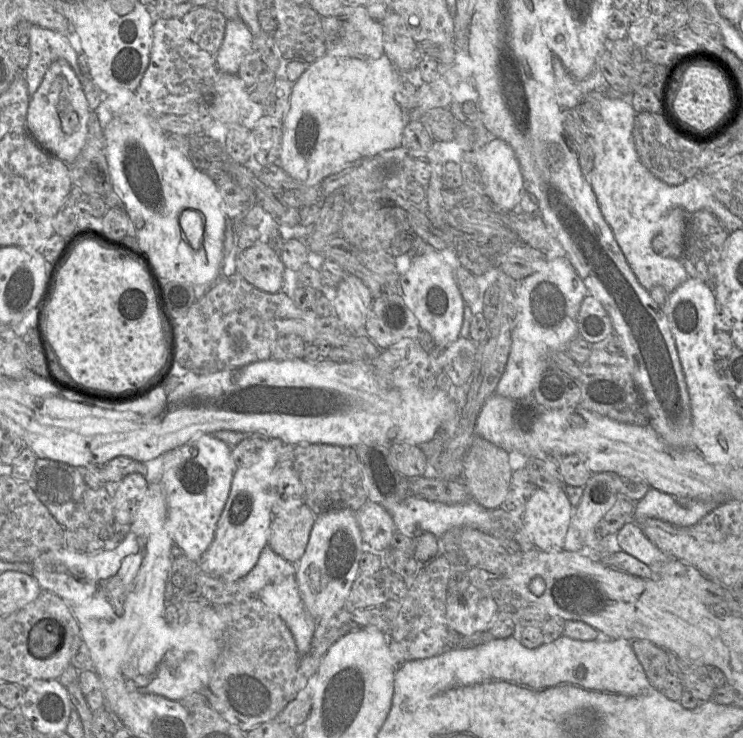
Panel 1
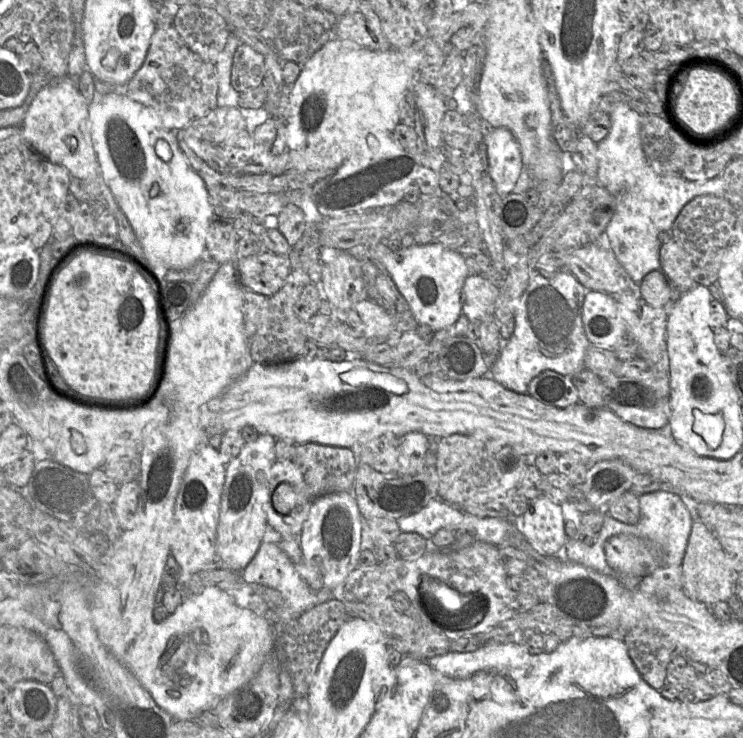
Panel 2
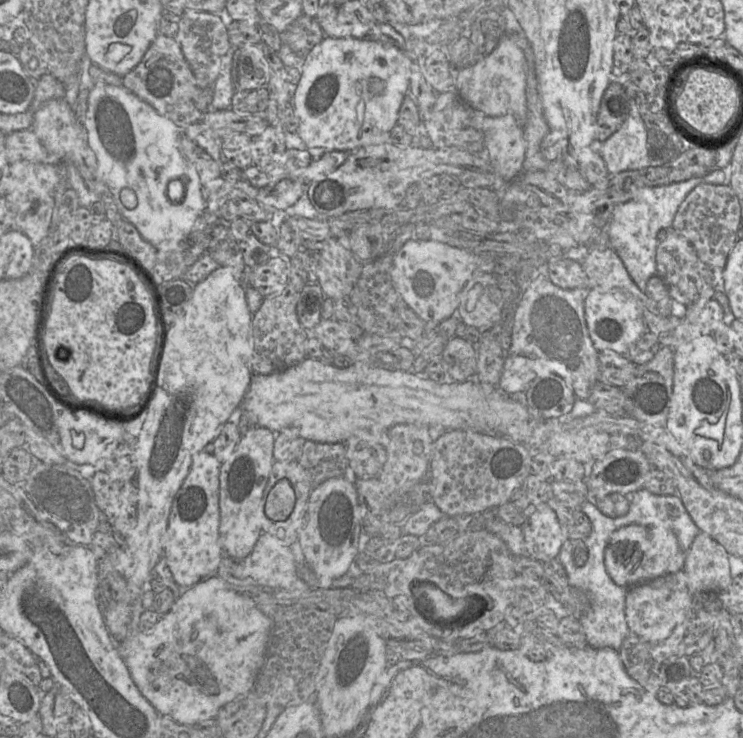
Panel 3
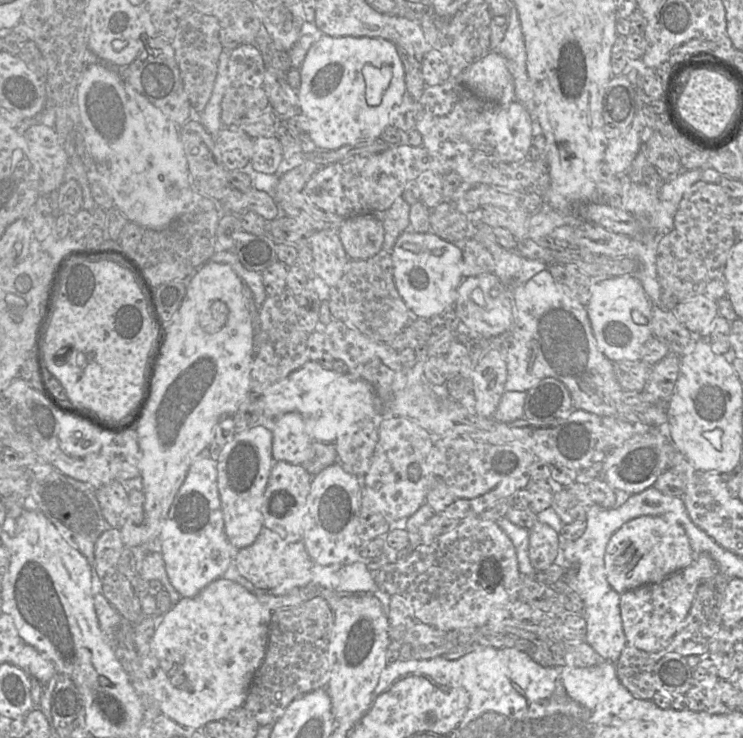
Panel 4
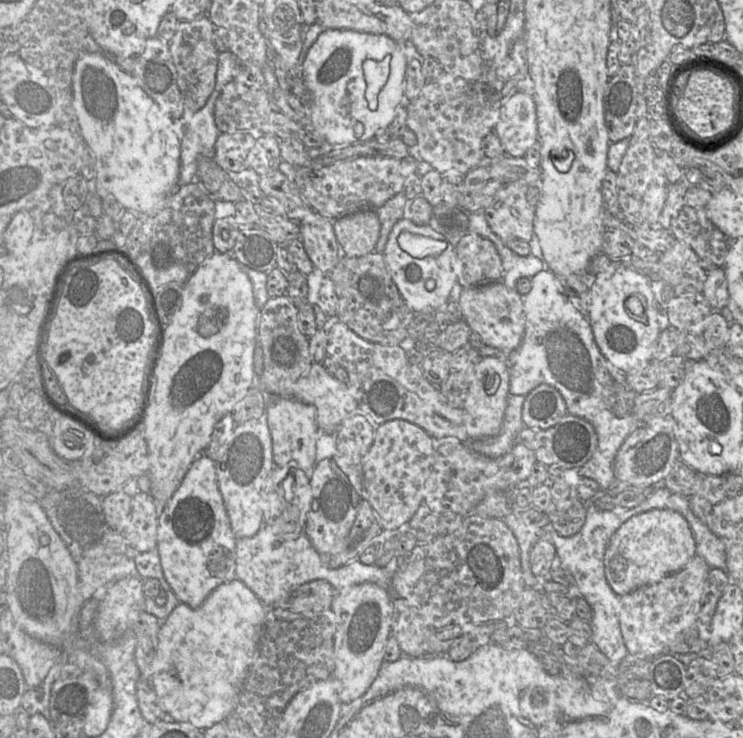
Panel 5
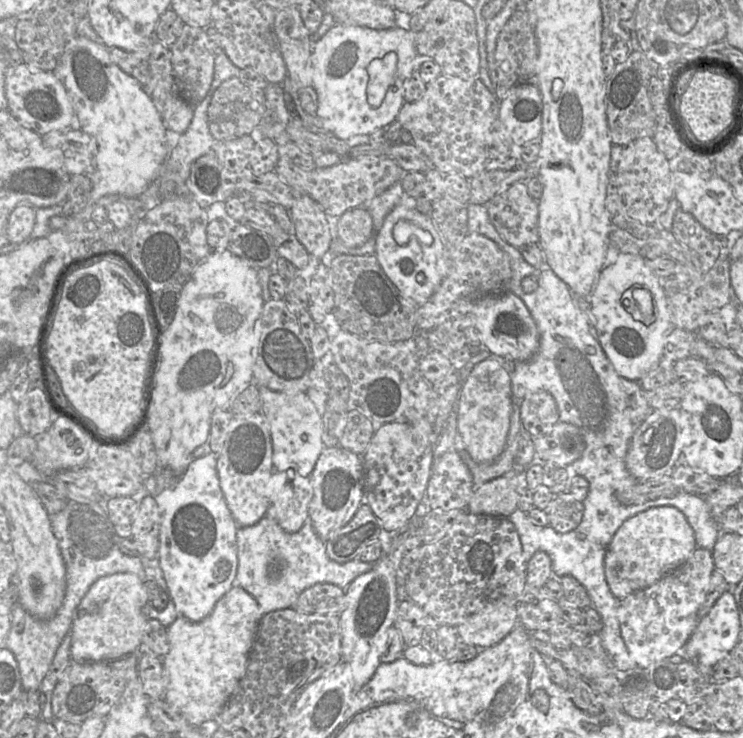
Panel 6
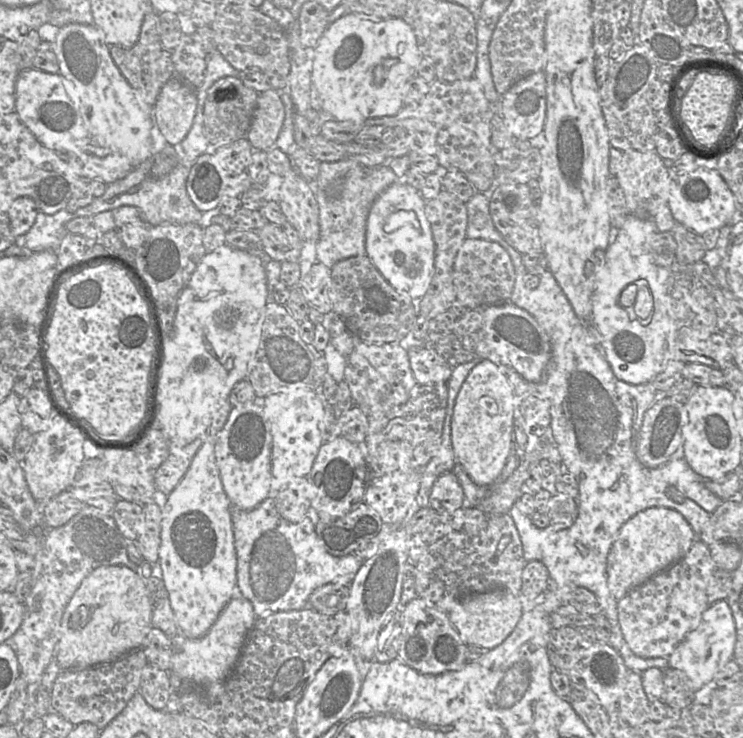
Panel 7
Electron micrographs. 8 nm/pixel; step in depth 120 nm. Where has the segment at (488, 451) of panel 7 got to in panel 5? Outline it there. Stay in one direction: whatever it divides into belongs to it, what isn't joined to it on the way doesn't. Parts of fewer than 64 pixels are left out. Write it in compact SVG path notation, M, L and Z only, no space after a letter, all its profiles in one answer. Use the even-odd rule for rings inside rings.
M498 357L480 358L462 407L472 417L470 438L491 437L499 432L510 395L509 379L509 369Z

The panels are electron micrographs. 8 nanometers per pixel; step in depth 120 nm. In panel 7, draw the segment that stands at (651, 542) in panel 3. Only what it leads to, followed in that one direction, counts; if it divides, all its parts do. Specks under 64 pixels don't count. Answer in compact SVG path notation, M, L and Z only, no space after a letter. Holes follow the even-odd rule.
M651 507L638 512L620 528L607 557L607 585L616 600L682 559L696 539L686 519L676 510Z

